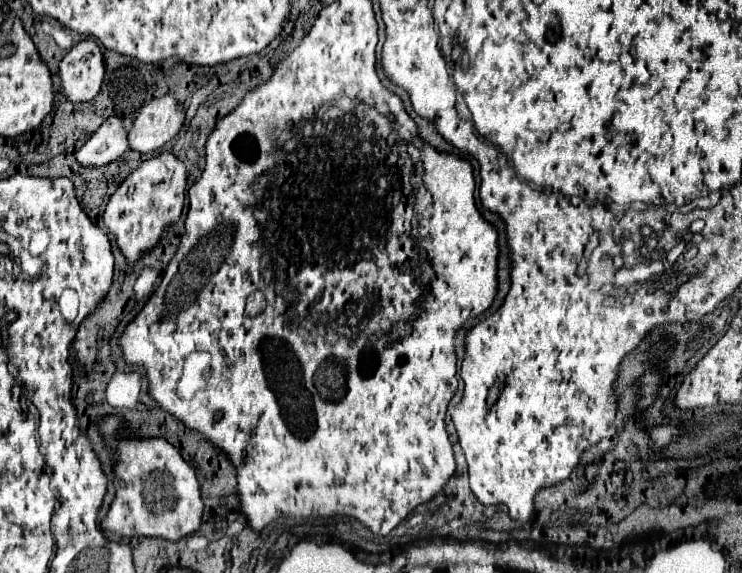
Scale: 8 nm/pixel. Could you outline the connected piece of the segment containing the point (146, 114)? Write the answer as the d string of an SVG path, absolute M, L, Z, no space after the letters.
M174 94L154 98L154 102L140 110L128 132L130 148L142 154L156 152L180 132L184 118L186 114Z

